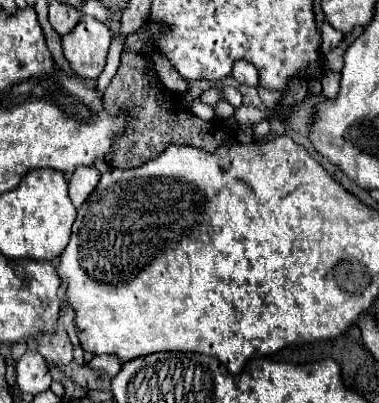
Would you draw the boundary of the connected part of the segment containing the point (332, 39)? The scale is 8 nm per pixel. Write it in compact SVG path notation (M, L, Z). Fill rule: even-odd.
M328 22L322 24L322 52L330 52L332 48L338 46L338 42L344 38L344 34L340 34L340 30L332 28Z

